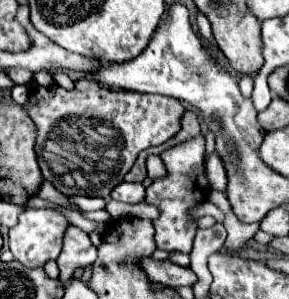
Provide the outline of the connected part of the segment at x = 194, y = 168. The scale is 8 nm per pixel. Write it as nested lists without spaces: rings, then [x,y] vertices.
[[[196,136],[192,140],[186,140],[164,154],[160,154],[164,166],[166,166],[166,176],[152,180],[152,184],[146,188],[146,198],[144,202],[152,204],[158,208],[158,218],[152,220],[156,228],[156,246],[172,252],[184,252],[188,254],[192,250],[192,242],[196,236],[196,218],[192,216],[192,208],[208,196],[208,176],[206,176],[206,162],[204,162],[204,136]]]

